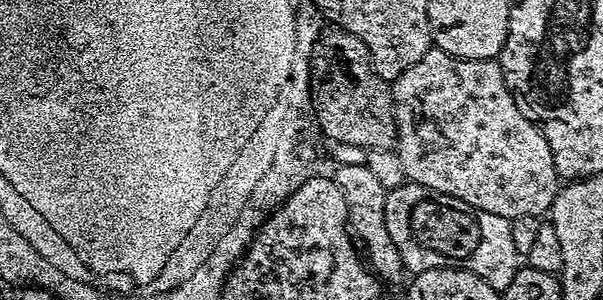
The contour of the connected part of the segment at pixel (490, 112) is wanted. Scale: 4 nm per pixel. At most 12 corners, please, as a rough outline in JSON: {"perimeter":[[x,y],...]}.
{"perimeter":[[496,59],[391,84],[404,178],[498,217],[562,180]]}

